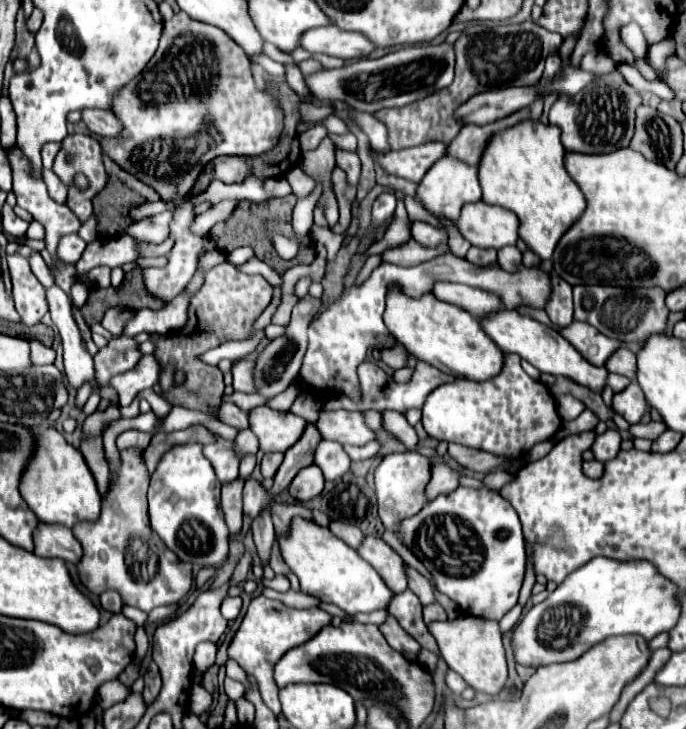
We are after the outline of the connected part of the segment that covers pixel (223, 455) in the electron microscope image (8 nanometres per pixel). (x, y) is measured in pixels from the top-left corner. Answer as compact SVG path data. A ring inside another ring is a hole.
M216 436L216 442L204 444L204 456L208 456L208 460L212 462L220 482L230 482L238 478L240 454L236 452L234 440L224 440L222 436Z

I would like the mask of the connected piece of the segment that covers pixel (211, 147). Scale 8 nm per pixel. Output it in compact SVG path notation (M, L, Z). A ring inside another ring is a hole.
M178 12L174 14L174 18L166 20L164 22L164 30L162 30L162 38L160 38L160 46L156 50L156 54L152 56L152 60L148 62L148 66L138 74L138 78L134 78L120 94L116 94L116 102L114 102L114 114L120 118L120 122L124 122L124 138L120 138L122 142L104 142L104 138L98 138L104 146L104 150L122 166L126 168L128 172L136 174L140 180L144 180L146 184L150 184L152 188L158 190L158 194L162 196L162 200L170 202L182 202L186 198L186 194L190 192L192 184L194 184L194 178L190 178L190 174L200 174L202 168L209 163L216 156L260 156L268 150L272 150L280 136L284 134L284 110L280 108L280 102L276 96L272 96L270 92L264 92L260 90L256 84L254 84L254 78L252 78L252 70L250 70L252 62L250 58L244 54L244 50L232 40L228 38L226 32L222 32L220 28L214 28L210 24L204 24L204 22L198 22L198 20L192 20L188 14L184 12ZM246 112L252 112L252 120L248 116L242 116Z

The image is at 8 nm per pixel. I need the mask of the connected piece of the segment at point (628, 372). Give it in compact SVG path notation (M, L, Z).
M616 350L616 354L612 354L612 358L608 358L606 362L608 372L616 372L622 374L630 380L636 380L636 354L632 354L630 350Z

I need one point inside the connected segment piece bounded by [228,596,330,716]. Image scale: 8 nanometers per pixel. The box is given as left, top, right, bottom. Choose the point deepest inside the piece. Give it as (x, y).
(266, 632)

